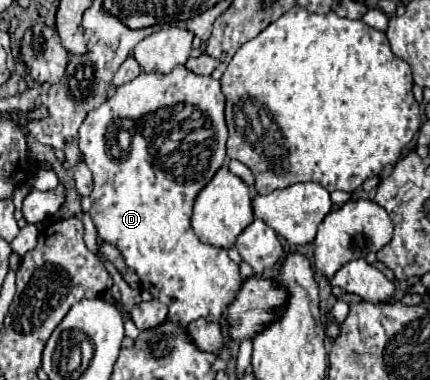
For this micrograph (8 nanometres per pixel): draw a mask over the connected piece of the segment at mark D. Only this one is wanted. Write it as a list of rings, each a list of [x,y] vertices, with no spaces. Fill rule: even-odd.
[[[177,66],[169,74],[141,72],[135,80],[119,86],[99,108],[91,110],[79,128],[79,150],[93,172],[93,206],[89,214],[99,240],[117,246],[127,266],[137,272],[141,286],[169,306],[171,320],[183,324],[199,318],[219,320],[241,288],[239,266],[229,260],[227,250],[203,244],[189,222],[195,196],[225,160],[227,126],[223,108],[225,96],[217,80]]]

